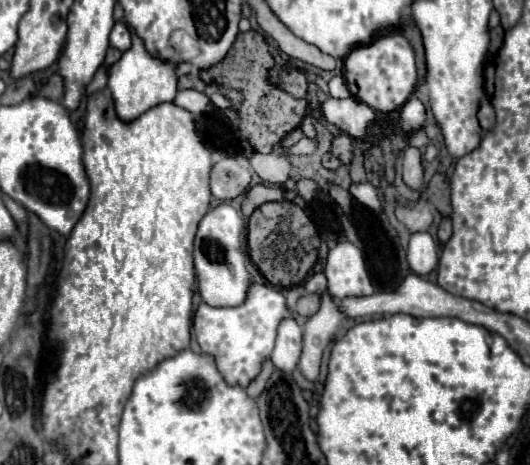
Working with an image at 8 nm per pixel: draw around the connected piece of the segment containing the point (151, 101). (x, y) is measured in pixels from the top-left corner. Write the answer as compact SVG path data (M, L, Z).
M132 34L132 46L122 54L122 58L112 64L110 76L108 76L108 90L114 98L116 114L122 120L134 120L142 112L146 112L152 106L158 106L162 102L172 102L178 92L178 76L176 76L176 64L168 62L164 58L150 56L146 52L146 46L140 36Z

